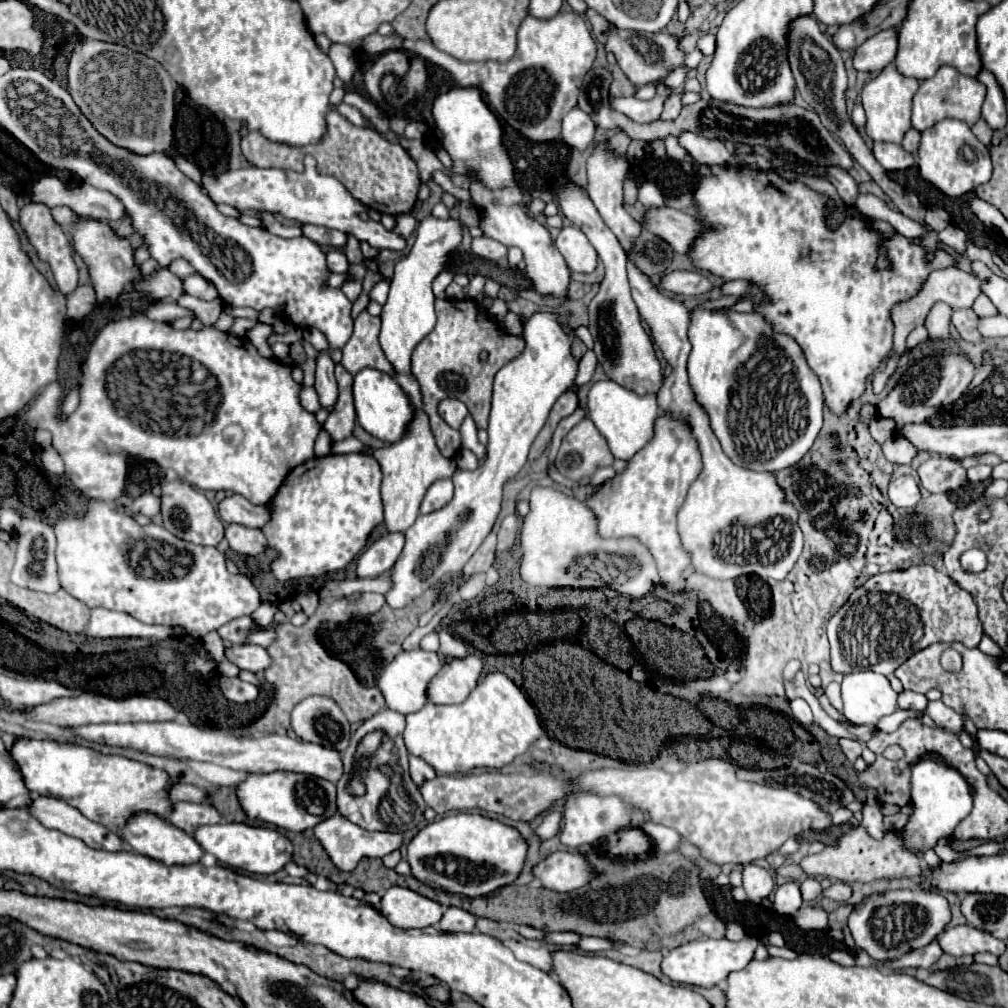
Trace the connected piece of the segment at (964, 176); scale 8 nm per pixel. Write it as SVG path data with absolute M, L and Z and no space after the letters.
M941 120L933 128L921 132L919 146L919 170L923 180L939 188L951 198L959 198L971 192L975 186L989 182L991 178L991 158L989 148L983 146L967 124L961 120Z

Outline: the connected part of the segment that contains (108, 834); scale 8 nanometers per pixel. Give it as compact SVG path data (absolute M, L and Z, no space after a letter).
M37 796L33 798L29 812L45 828L55 828L67 836L79 838L91 848L109 850L109 852L119 852L125 848L125 842L115 830L109 830L103 824L85 818L77 808L69 806L65 800Z

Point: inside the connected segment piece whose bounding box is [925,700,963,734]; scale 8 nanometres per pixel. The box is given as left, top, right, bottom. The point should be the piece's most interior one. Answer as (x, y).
(943, 716)

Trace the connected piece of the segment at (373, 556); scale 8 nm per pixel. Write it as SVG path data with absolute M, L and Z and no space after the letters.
M401 532L385 534L377 542L373 542L357 560L357 578L377 578L383 572L391 570L401 554L403 544L405 536Z

